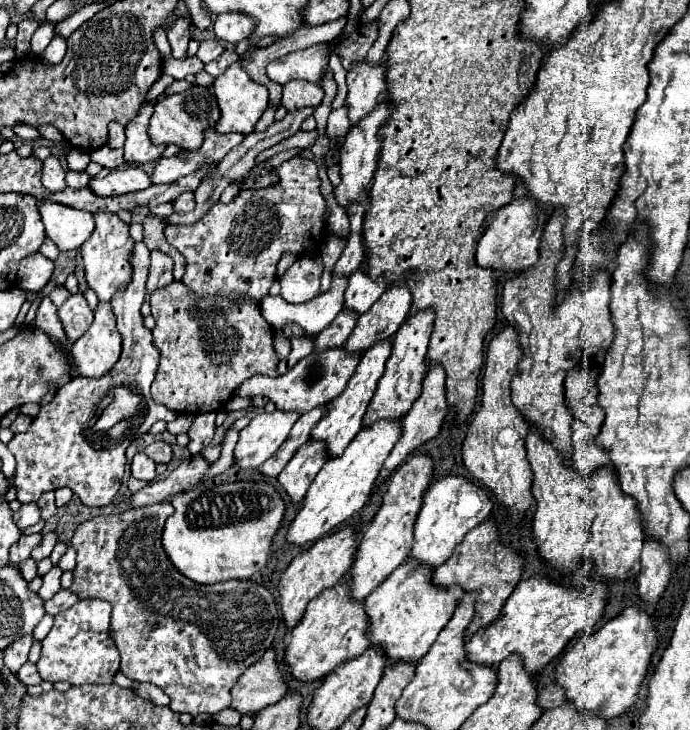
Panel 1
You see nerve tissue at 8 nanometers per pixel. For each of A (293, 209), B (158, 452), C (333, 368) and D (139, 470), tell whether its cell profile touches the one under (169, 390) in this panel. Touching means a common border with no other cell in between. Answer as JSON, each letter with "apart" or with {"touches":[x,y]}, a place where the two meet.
{"A":{"touches":[184,271]},"B":"apart","C":{"touches":[253,376]},"D":"apart"}

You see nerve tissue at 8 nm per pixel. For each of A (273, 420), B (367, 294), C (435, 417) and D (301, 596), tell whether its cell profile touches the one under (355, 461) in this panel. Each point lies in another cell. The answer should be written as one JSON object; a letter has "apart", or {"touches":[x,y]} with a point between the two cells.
{"A":"apart","B":"apart","C":{"touches":[388,454]},"D":{"touches":[319,538]}}

